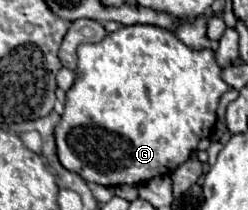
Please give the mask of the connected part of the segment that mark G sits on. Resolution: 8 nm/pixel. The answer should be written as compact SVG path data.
M129 25L129 27L121 27L113 33L109 33L103 41L99 43L87 43L81 45L79 51L79 65L75 69L77 79L75 85L67 91L67 103L65 103L65 113L61 115L59 125L55 127L55 139L57 139L57 153L59 153L59 161L63 163L63 167L67 167L69 171L79 173L85 181L93 181L105 187L117 187L123 183L131 183L131 185L139 185L145 181L151 181L153 177L159 175L169 175L173 173L181 163L185 163L189 159L191 149L197 147L197 143L203 137L209 137L213 131L213 125L217 121L217 105L219 99L225 91L229 91L231 87L223 81L221 77L221 67L215 61L215 53L211 49L191 49L187 47L175 33L155 27L155 25Z

